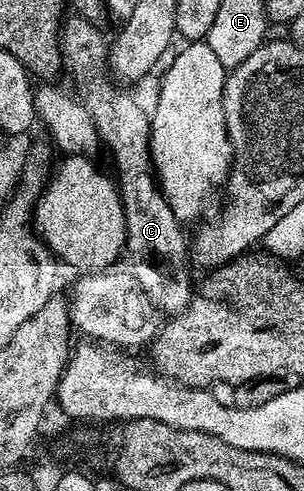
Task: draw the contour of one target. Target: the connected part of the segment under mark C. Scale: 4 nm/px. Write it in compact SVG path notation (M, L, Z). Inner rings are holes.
M68 16L61 26L63 63L68 70L71 68L75 72L78 100L89 111L95 130L99 132L99 141L107 144L119 168L117 184L127 219L125 257L131 260L130 276L139 289L149 295L160 314L174 315L181 313L193 296L191 277L183 266L183 260L189 257L189 241L183 238L184 226L175 218L167 198L163 196L151 163L151 119L148 110L143 110L135 102L133 94L118 89L123 87L109 76L109 41L103 38L103 31L84 17ZM150 257L160 257L163 261L150 261Z

